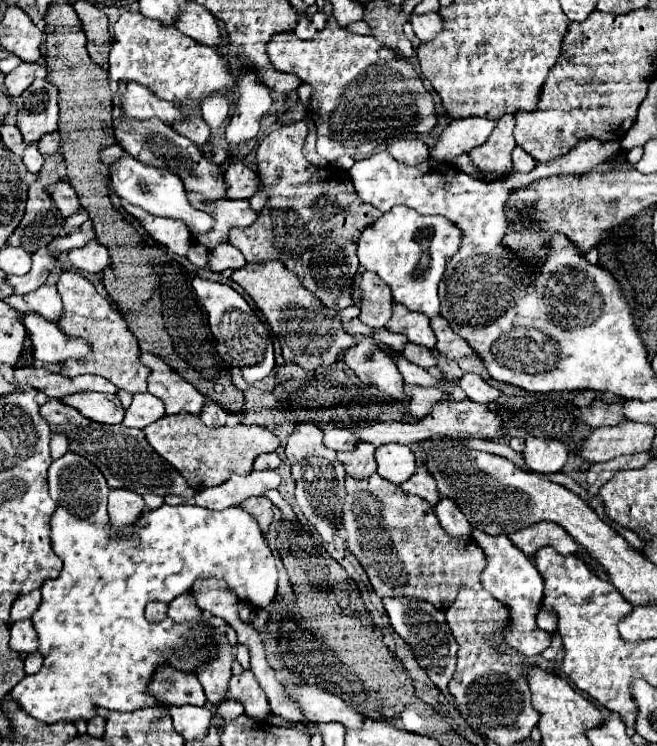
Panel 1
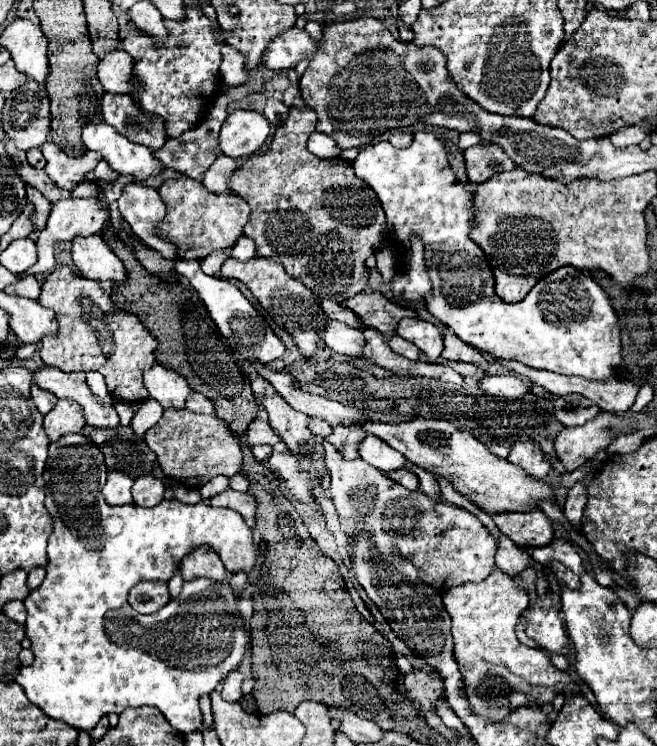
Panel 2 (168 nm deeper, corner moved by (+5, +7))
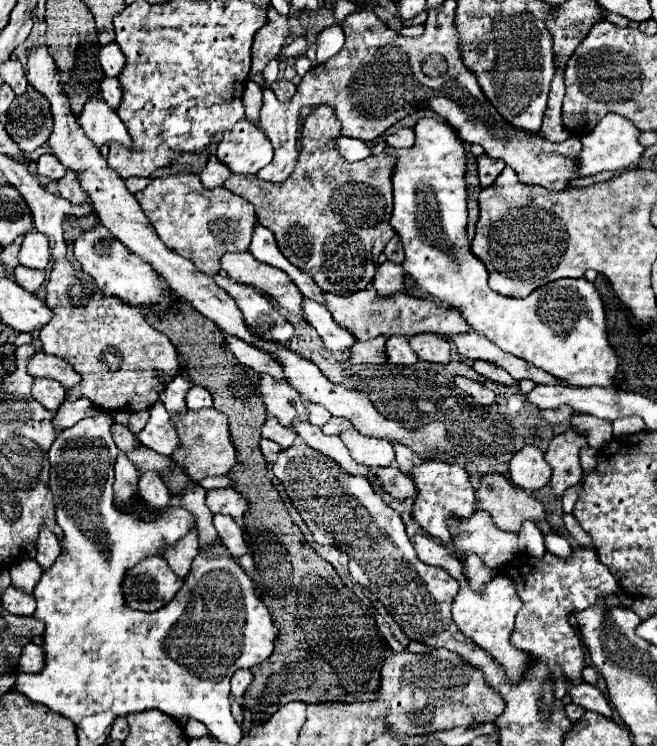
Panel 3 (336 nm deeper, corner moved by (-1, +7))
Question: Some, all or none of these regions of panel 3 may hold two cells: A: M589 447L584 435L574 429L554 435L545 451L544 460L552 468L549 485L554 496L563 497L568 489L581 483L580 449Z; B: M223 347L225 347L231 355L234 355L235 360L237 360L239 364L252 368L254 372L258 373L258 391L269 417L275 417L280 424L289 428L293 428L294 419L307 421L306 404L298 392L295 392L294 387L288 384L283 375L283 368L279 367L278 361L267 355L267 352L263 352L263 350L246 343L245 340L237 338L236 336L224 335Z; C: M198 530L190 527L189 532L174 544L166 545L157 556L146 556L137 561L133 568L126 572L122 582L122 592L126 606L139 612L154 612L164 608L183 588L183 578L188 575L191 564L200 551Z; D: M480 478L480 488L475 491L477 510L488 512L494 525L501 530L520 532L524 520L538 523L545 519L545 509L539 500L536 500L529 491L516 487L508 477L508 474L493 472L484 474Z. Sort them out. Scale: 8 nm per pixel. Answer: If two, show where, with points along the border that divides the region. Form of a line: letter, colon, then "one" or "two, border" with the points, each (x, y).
A: one
B: two, border (259, 375), (267, 372), (278, 379), (284, 379)
C: two, border (160, 554), (167, 565), (182, 579)
D: one

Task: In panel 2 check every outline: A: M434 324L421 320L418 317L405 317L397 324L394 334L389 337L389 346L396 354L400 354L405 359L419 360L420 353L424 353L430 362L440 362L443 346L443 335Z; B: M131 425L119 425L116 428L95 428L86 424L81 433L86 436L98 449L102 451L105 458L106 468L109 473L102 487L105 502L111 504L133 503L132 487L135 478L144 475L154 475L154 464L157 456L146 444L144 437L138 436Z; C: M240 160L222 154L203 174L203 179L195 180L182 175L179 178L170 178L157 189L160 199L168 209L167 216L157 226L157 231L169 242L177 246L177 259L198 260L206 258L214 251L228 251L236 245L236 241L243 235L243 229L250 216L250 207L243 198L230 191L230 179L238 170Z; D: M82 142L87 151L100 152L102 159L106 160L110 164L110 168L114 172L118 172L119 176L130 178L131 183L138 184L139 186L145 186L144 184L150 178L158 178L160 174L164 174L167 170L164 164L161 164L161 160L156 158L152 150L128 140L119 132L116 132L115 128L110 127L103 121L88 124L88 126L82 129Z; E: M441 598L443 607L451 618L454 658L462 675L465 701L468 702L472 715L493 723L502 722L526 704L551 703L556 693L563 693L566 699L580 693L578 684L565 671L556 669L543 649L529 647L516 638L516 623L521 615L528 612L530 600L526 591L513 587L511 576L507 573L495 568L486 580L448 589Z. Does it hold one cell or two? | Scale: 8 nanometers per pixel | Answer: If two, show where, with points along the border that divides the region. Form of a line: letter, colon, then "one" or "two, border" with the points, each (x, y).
A: two, border (394, 334), (401, 335), (409, 340), (421, 352)
B: two, border (109, 471), (119, 471), (130, 475), (134, 479)
C: two, border (201, 179), (201, 183), (209, 191), (214, 193), (230, 191)
D: one
E: one

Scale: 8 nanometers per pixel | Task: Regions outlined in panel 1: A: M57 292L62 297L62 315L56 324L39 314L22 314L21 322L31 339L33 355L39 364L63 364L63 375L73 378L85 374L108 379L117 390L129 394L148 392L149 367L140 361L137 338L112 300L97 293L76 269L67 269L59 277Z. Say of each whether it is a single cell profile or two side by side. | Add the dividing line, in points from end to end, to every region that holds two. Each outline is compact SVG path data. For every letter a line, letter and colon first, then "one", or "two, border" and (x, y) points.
A: two, border (56, 323), (66, 334), (81, 338), (90, 349), (82, 358), (70, 357), (62, 363)

